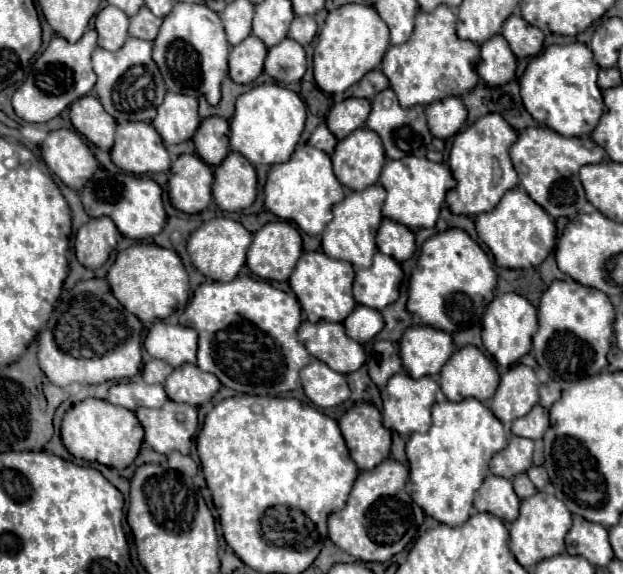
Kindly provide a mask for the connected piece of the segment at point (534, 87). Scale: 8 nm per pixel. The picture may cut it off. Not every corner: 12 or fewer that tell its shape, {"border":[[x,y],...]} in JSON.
{"border":[[586,44],[548,46],[520,78],[526,110],[590,136],[604,102]]}

